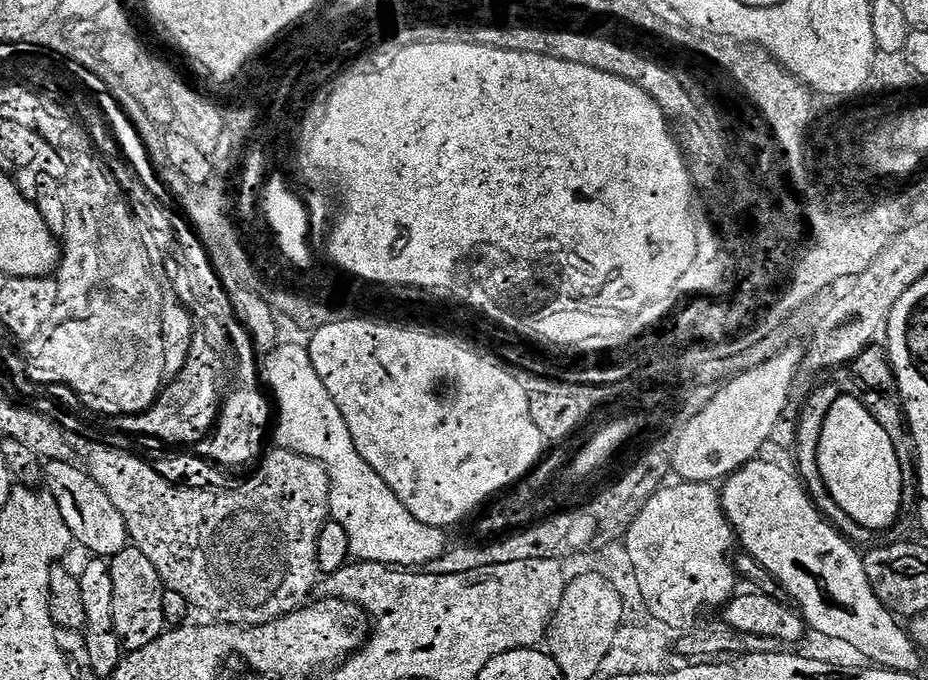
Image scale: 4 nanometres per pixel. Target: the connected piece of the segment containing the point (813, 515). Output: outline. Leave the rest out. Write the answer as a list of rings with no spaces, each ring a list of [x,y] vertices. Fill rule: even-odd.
[[[757,458],[749,460],[737,472],[727,477],[722,484],[724,513],[732,523],[735,539],[793,596],[795,607],[804,617],[805,625],[832,640],[841,636],[866,636],[869,630],[882,634],[885,630],[890,635],[896,631],[895,619],[882,610],[864,612],[863,599],[870,594],[864,557],[836,528],[831,528],[824,521],[825,513],[814,505],[808,489],[795,471],[787,472],[780,464],[771,464],[768,460]],[[792,556],[820,556],[820,568],[804,568],[800,560],[792,561]],[[856,619],[861,624],[856,628]]]

